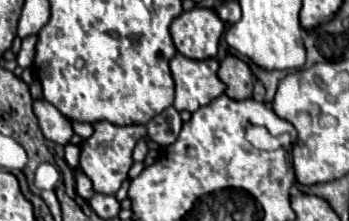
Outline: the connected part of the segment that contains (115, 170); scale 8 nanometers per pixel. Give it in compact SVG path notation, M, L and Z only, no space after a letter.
M106 120L92 124L94 134L80 144L80 168L82 172L92 180L94 190L98 194L116 194L120 184L128 178L128 172L134 164L132 150L134 144L146 136L146 128L142 124L128 124L128 126L116 126Z

